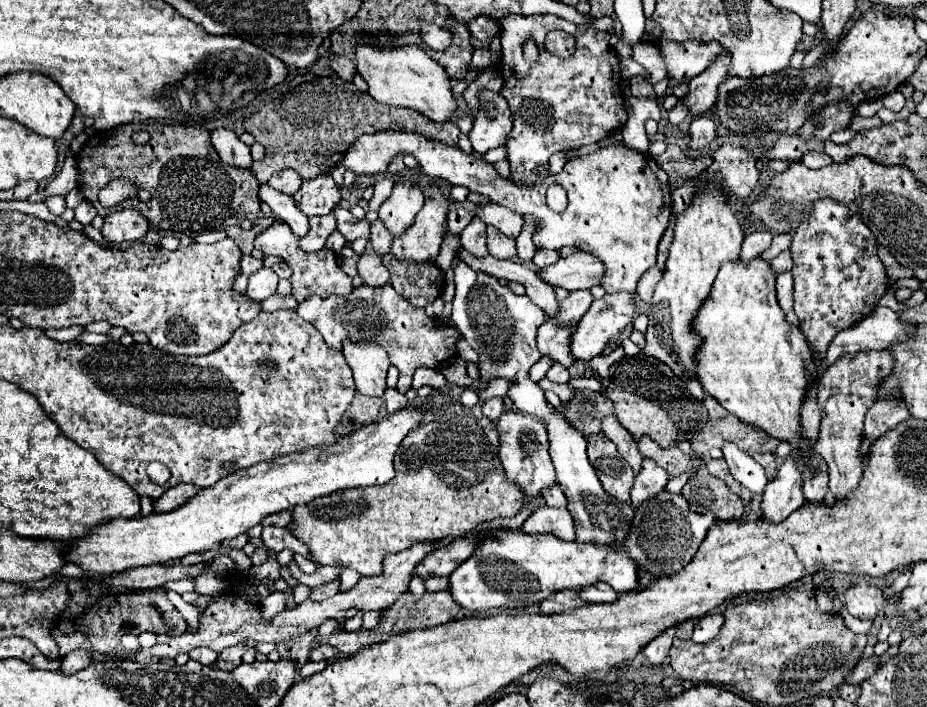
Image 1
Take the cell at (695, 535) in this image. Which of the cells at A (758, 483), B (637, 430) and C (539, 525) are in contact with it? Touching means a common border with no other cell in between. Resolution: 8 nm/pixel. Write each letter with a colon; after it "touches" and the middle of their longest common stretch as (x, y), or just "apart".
A: apart
B: apart
C: touches (549, 534)

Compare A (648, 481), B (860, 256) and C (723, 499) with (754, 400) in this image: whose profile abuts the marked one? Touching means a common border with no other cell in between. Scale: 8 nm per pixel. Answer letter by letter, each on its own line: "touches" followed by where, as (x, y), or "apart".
A: apart
B: touches (807, 344)
C: apart

